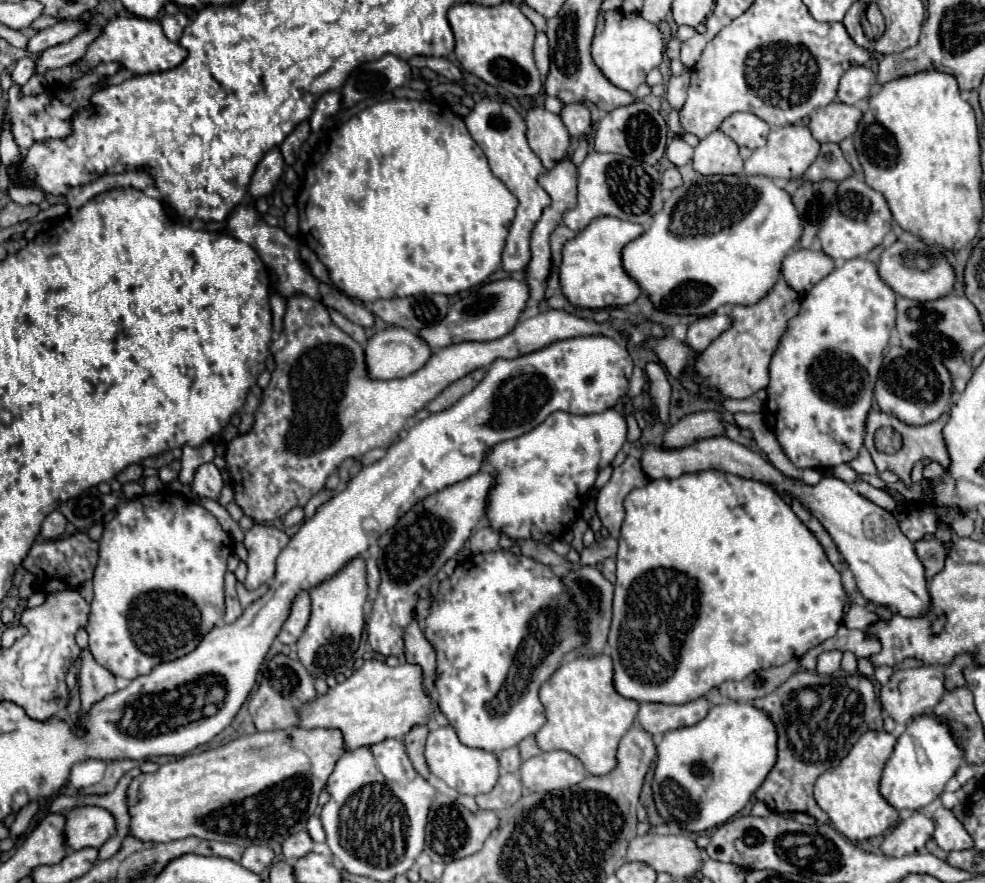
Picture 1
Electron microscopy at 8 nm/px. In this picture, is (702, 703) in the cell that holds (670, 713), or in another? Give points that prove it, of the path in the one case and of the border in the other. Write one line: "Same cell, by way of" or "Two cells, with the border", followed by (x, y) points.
Same cell, by way of (677, 710)

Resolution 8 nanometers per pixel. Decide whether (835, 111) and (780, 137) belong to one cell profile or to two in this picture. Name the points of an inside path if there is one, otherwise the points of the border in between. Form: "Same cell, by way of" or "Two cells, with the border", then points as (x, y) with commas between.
Two cells, with the border (806, 123), (808, 125), (808, 128), (811, 130), (812, 136), (816, 138), (818, 142), (821, 143)

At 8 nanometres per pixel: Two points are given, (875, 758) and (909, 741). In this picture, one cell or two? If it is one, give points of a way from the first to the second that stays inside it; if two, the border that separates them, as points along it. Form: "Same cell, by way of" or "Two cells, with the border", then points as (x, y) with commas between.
Two cells, with the border (897, 736), (894, 751), (884, 766), (879, 789), (882, 796), (896, 810), (899, 810)

